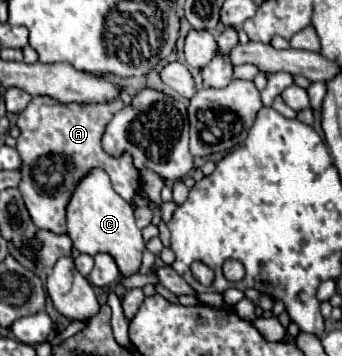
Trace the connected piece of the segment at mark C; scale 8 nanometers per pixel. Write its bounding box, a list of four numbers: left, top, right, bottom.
[67,171,145,277]

